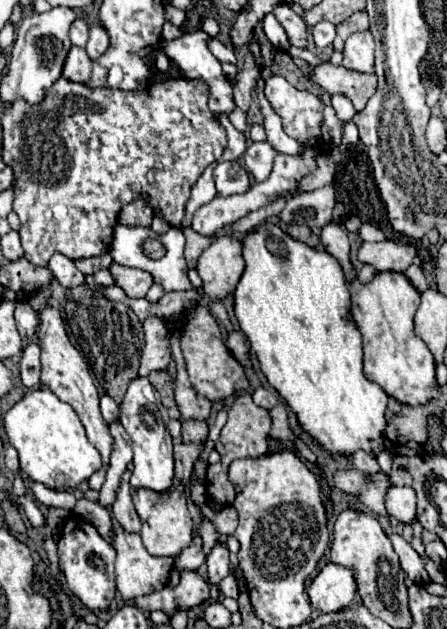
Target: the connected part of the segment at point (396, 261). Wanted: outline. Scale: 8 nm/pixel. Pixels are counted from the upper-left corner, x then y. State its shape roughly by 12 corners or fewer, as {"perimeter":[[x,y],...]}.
{"perimeter":[[392,241],[362,243],[358,259],[378,271],[404,271],[414,247]]}

